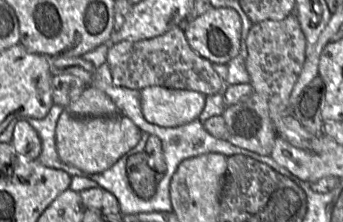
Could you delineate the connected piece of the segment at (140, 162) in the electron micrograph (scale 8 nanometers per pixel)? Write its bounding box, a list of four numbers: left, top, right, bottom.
[126,152,157,199]

